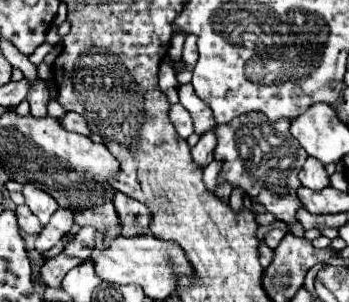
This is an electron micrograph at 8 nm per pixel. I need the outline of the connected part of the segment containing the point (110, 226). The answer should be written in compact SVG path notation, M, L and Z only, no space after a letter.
M112 203L78 211L74 215L74 223L78 223L80 227L94 227L96 231L106 231L106 239L114 239L114 235L120 235L118 215Z

